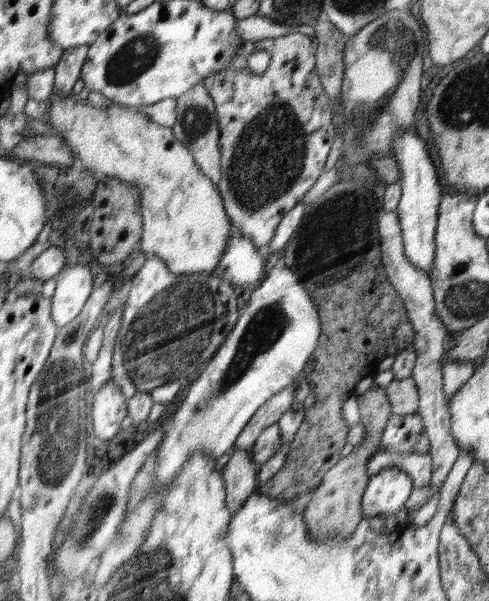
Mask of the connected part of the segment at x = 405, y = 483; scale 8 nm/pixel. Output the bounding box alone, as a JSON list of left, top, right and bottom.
[362,467,413,515]

